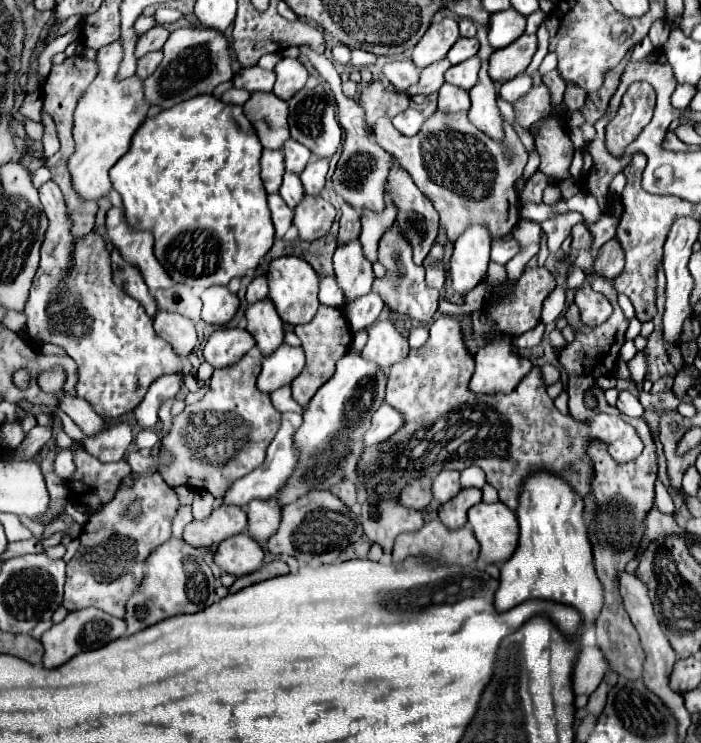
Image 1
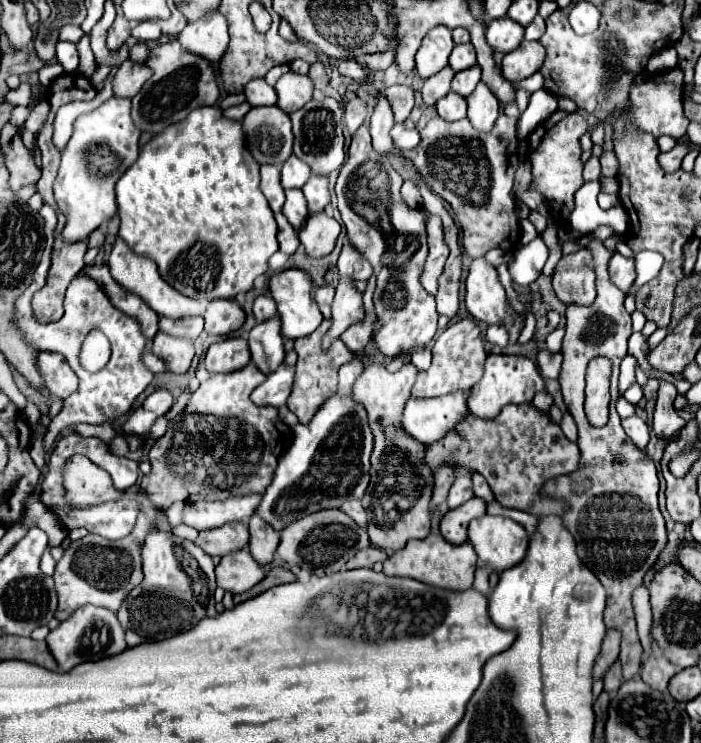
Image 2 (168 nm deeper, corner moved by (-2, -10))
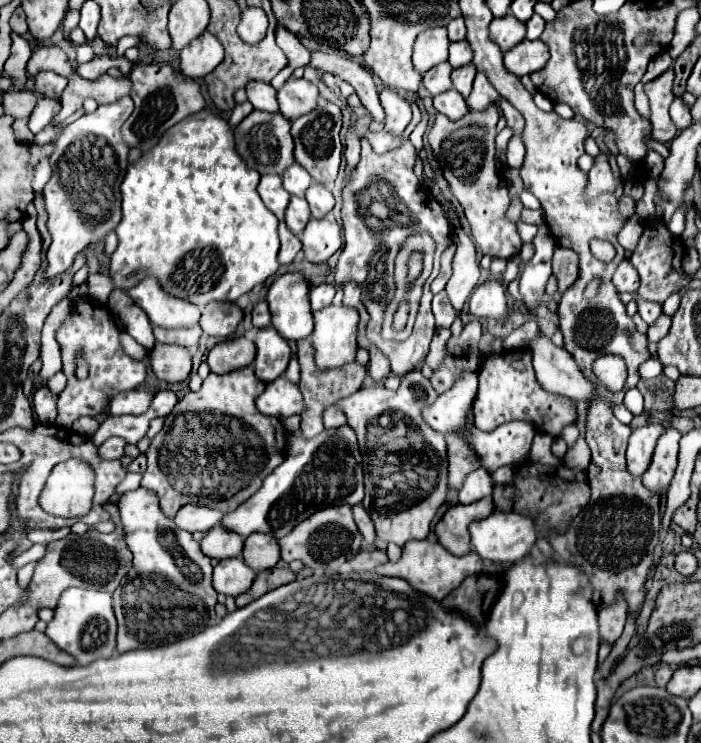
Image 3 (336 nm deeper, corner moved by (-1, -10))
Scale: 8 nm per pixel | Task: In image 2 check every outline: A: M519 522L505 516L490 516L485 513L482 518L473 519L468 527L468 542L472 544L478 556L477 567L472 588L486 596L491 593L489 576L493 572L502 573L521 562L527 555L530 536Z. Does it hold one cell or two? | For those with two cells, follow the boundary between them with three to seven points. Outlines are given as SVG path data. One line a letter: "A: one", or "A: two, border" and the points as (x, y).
A: one

